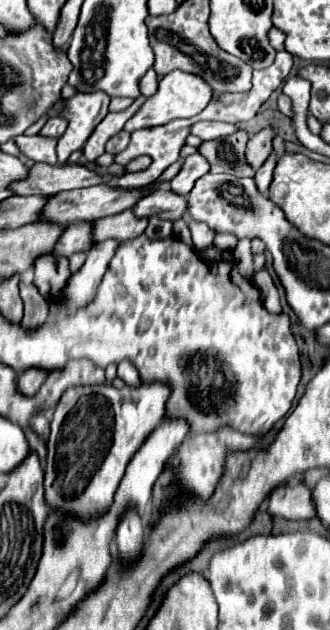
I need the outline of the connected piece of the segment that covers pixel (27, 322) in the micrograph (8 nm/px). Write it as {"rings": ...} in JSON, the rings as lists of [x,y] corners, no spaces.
{"rings":[[[21,283],[21,299],[25,305],[25,315],[21,325],[27,329],[35,329],[39,325],[43,325],[47,321],[47,301],[45,297],[39,293],[39,289],[33,283]]]}

